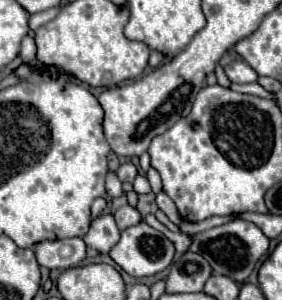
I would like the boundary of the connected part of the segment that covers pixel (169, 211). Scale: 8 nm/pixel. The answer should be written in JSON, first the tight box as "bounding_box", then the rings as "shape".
{"bounding_box":[156,191,182,223],"shape":[[[160,191],[158,195],[156,195],[156,205],[168,215],[168,219],[172,221],[172,223],[180,223],[182,219],[180,219],[180,215],[178,215],[178,211],[176,211],[176,205],[174,205],[174,201],[164,193],[164,191]]]}

